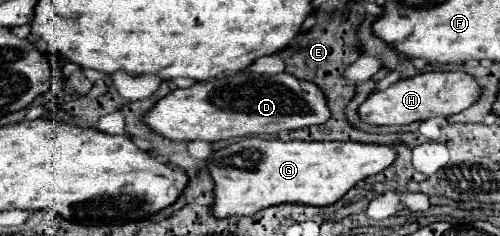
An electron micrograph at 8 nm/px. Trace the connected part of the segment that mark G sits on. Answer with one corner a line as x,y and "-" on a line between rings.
242,138
216,150
206,160
214,184
210,212
222,220
230,216
252,216
258,210
284,202
328,206
344,196
356,182
386,170
394,158
396,150
376,144

